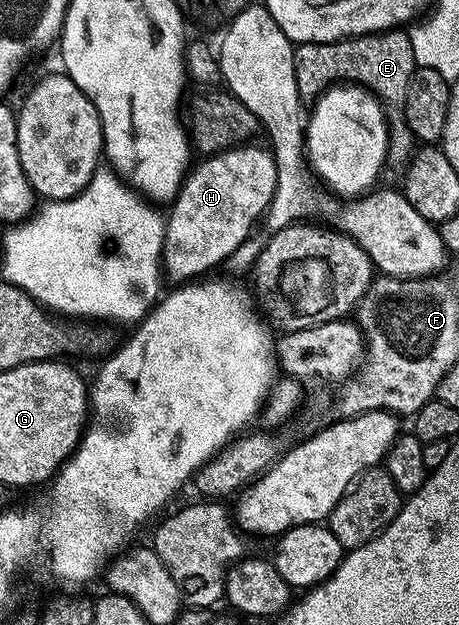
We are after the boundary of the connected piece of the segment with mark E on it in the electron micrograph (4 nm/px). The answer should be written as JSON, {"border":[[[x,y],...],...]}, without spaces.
{"border":[[[400,27],[371,34],[370,41],[372,45],[360,45],[364,43],[296,45],[294,71],[298,91],[301,98],[315,99],[325,89],[337,83],[355,83],[373,93],[390,118],[390,144],[386,165],[389,170],[392,168],[396,175],[400,175],[408,168],[414,152],[414,138],[410,127],[404,122],[404,104],[408,98],[410,79],[418,67],[414,59],[414,47],[410,47],[407,32]]]}

